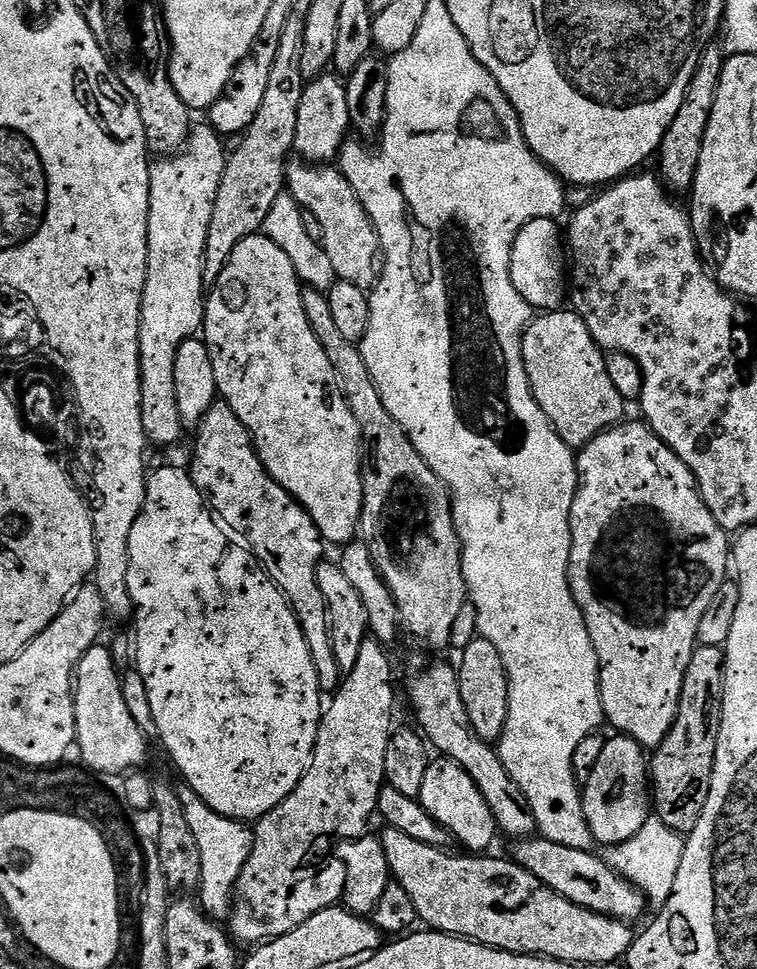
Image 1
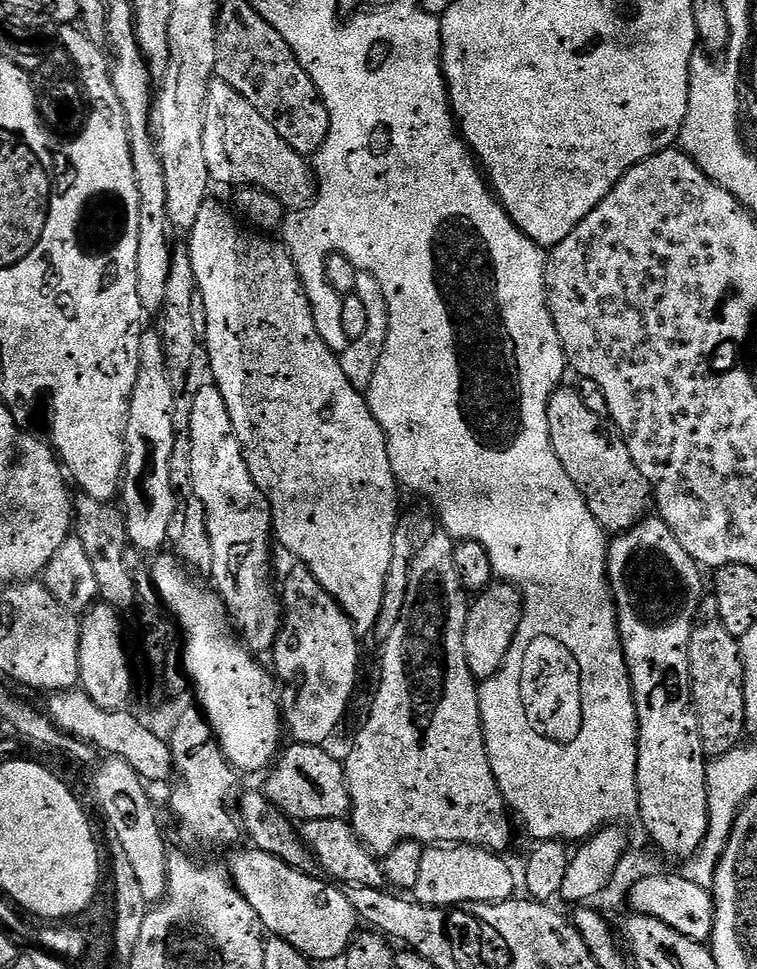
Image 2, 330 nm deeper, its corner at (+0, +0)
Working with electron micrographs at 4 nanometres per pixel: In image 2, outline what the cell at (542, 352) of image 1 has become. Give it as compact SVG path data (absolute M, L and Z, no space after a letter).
M567 386L557 388L550 398L548 421L550 442L558 462L562 462L570 482L578 486L590 514L594 514L605 533L624 534L635 529L632 527L650 508L650 489L638 466L634 466L634 458L630 458L630 450L616 425L608 416L591 412L579 391Z

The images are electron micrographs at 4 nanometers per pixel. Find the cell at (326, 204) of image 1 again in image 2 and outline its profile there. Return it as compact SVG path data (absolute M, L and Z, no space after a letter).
M213 79L208 88L208 105L204 111L206 118L206 134L202 134L202 146L206 146L206 166L208 175L213 181L220 184L236 184L235 186L247 186L260 188L266 194L270 194L278 202L282 202L285 209L299 210L308 207L316 198L318 181L310 167L309 161L291 148L284 139L238 94L238 90L231 88L224 80Z

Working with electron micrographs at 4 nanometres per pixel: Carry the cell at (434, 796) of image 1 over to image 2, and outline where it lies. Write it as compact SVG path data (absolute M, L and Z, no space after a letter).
M446 844L443 846L428 846L425 847L424 853L422 854L422 871L418 874L418 886L414 889L414 896L417 901L421 904L426 904L430 908L443 908L445 910L451 910L456 907L457 904L473 904L474 902L486 902L487 904L496 904L499 900L511 900L513 899L514 893L512 892L518 888L518 876L508 869L508 864L504 861L503 855L495 852L490 852L486 848L475 848L473 844Z

